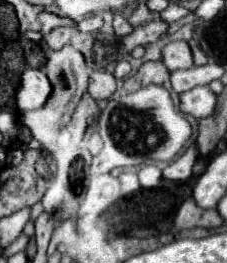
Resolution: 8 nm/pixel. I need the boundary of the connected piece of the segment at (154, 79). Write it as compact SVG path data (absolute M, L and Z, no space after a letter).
M149 61L149 63L143 63L133 77L125 79L123 89L133 93L139 87L145 87L145 85L163 85L167 81L169 81L169 71L163 67L163 63L161 61Z

